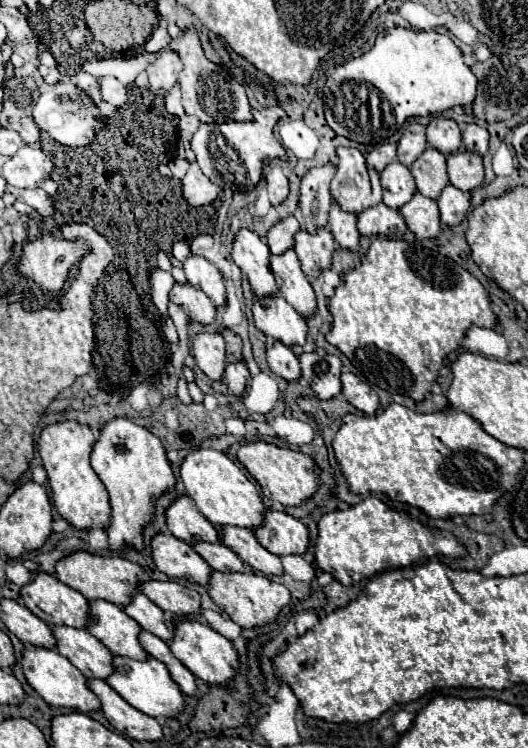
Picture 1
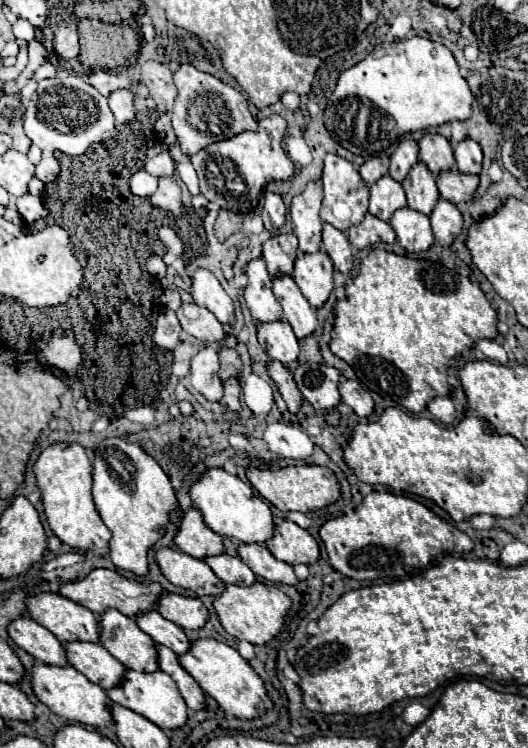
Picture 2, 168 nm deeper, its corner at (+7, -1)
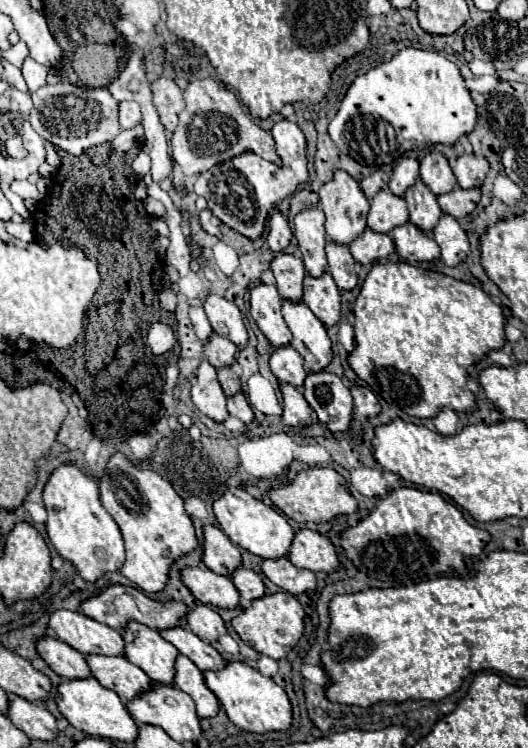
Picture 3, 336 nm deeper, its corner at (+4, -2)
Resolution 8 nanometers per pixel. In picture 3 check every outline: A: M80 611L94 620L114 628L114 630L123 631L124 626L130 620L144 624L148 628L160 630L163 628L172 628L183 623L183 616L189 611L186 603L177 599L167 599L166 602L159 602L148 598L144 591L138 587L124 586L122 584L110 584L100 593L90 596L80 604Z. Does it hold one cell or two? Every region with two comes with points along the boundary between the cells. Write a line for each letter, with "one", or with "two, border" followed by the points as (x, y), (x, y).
A: one

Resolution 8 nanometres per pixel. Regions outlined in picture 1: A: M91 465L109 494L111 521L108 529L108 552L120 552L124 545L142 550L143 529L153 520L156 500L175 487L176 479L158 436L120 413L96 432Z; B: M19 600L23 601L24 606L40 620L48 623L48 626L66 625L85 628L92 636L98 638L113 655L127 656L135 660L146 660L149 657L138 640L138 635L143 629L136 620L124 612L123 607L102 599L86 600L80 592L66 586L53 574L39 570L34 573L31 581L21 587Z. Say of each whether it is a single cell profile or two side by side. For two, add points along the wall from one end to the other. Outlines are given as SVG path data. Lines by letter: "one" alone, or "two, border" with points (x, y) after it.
A: one
B: two, border (89, 601), (87, 615), (85, 629)

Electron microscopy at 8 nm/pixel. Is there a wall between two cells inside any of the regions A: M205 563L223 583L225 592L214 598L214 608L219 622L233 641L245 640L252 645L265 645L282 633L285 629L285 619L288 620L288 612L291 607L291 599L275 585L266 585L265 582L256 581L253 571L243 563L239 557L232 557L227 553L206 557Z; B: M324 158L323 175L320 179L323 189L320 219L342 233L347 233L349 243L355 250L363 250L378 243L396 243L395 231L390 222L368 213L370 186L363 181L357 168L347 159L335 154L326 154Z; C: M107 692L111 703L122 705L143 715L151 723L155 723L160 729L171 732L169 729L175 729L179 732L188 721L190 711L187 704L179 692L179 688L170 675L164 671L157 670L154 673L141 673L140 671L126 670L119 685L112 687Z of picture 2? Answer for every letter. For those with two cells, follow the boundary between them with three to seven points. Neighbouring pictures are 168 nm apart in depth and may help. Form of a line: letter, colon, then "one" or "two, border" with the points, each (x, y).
A: two, border (255, 582), (248, 586), (238, 584), (228, 584), (226, 586)
B: two, border (367, 212), (357, 223), (347, 232)
C: one

